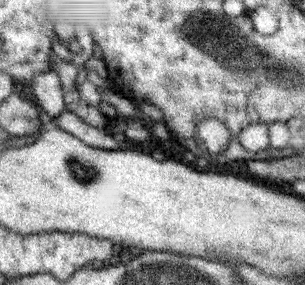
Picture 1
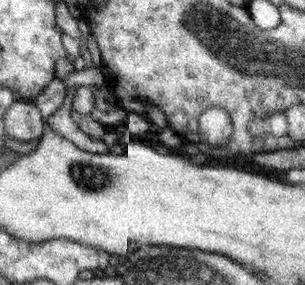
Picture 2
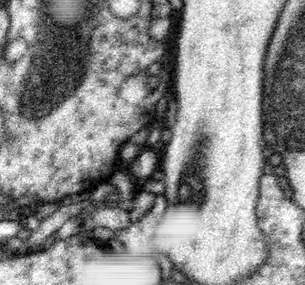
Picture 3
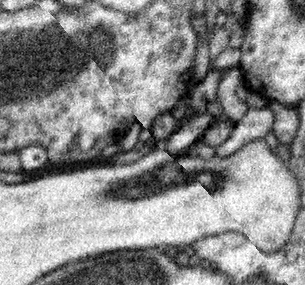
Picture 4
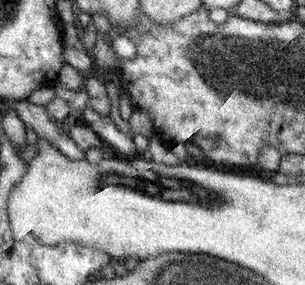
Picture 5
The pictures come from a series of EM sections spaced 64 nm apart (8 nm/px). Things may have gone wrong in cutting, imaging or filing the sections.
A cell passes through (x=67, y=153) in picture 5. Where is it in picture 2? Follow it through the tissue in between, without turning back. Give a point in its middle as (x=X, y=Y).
(x=62, y=122)

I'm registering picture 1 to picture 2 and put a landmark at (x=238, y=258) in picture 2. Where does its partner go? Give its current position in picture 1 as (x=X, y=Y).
(x=235, y=264)

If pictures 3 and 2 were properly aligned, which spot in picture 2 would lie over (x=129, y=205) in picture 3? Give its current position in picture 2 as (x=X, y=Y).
(x=92, y=119)

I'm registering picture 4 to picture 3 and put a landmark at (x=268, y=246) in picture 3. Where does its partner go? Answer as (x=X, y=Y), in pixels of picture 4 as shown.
(x=276, y=250)

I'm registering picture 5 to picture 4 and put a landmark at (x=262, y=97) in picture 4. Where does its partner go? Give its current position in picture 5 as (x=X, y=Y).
(x=38, y=92)

